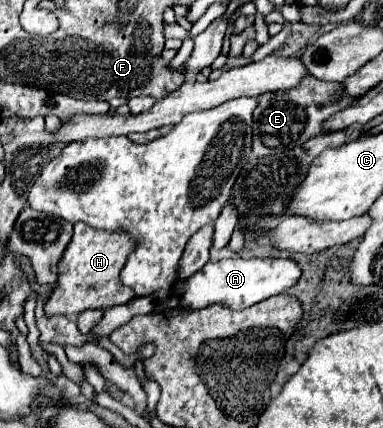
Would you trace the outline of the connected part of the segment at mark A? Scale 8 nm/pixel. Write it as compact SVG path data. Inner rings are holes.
M222 259L218 263L206 263L200 271L196 271L180 297L182 307L188 309L202 309L212 303L222 303L232 309L244 309L254 303L260 303L272 295L286 293L290 287L294 287L302 277L302 267L294 259Z

